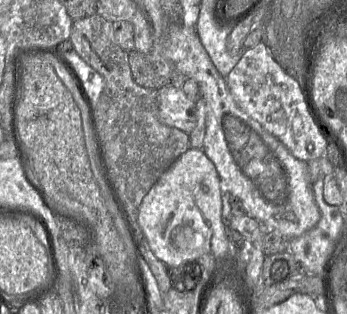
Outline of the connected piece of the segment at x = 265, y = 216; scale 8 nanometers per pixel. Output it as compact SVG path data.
M171 24L164 55L185 78L195 80L206 103L206 131L203 150L213 162L223 192L237 197L246 214L267 230L279 231L289 239L313 228L320 219L307 162L295 158L272 134L237 104L223 77L203 47L194 26Z

